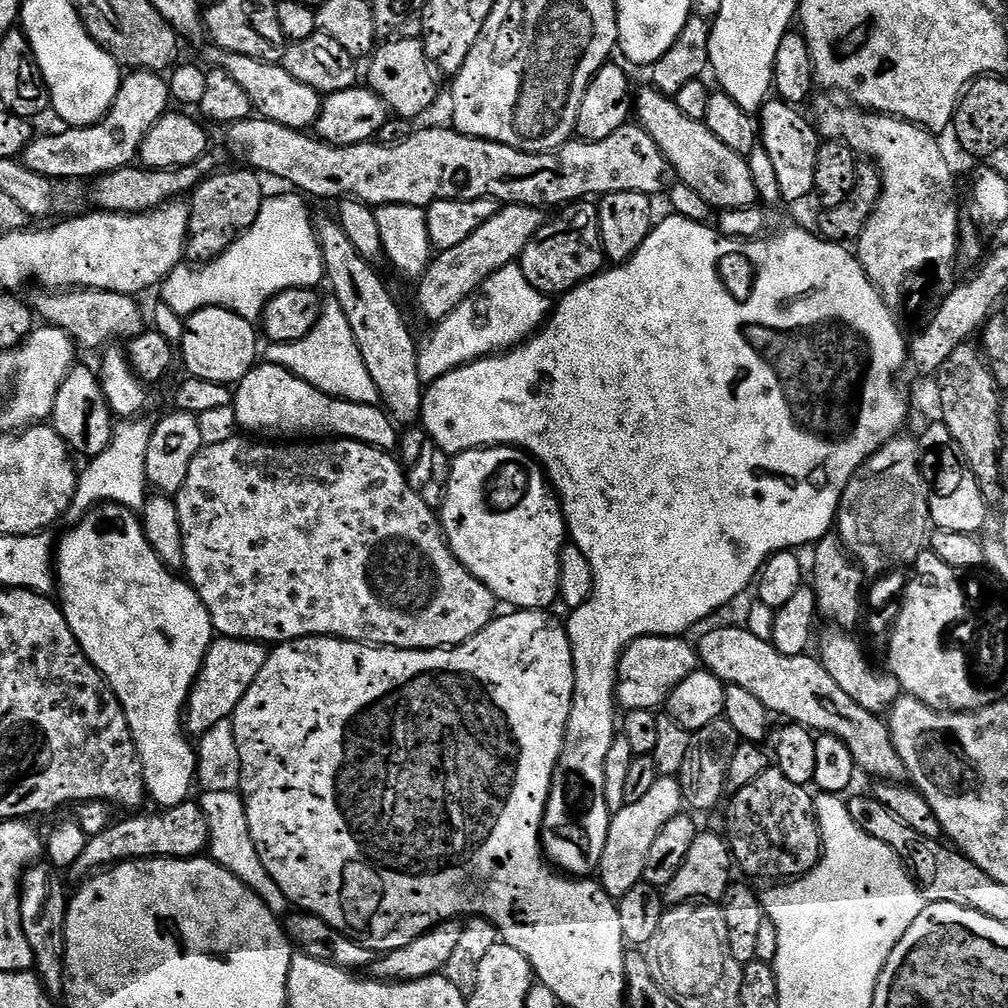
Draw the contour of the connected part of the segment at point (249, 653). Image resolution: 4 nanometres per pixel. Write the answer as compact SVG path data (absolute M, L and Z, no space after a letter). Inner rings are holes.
M229 636L213 639L208 647L204 665L192 684L192 693L188 695L186 705L186 728L193 737L199 738L209 732L218 722L229 719L236 712L238 702L250 690L258 670L266 666L269 649L256 640L239 640Z

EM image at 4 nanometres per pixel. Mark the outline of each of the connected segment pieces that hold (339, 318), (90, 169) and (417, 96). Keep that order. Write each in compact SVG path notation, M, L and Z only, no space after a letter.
M335 302L325 303L321 307L318 322L314 326L314 330L310 330L310 334L306 334L306 338L296 340L292 344L269 343L267 347L268 349L265 352L263 349L262 352L263 359L267 363L277 364L290 370L295 376L310 382L318 390L350 402L380 404L378 386L374 386L374 378L370 378L370 373L366 371L366 362L362 362L362 354L358 354L358 342L354 342L354 330L350 330L350 322L346 322L346 314L342 314L342 306L338 306Z
M143 70L129 71L120 81L120 89L110 106L110 110L98 123L90 128L68 126L63 129L65 132L52 132L49 136L37 135L28 144L28 149L25 150L22 157L22 163L30 170L34 170L34 174L42 174L51 180L67 180L69 182L81 182L80 180L88 179L91 181L93 178L133 167L137 163L140 147L146 134L150 134L150 130L154 130L154 126L170 110L172 103L168 81L161 73Z
M392 38L389 44L381 43L379 47L377 47L376 51L372 53L370 59L367 61L368 64L368 80L366 80L367 87L371 88L372 91L377 92L379 96L382 98L382 102L386 102L386 106L388 107L389 113L395 114L397 117L402 119L415 121L417 119L416 116L420 116L423 114L424 111L427 110L428 107L431 106L432 103L436 100L436 76L437 73L434 71L432 73L432 68L430 65L430 58L426 53L424 53L424 42L423 39L419 40L405 40L403 38Z

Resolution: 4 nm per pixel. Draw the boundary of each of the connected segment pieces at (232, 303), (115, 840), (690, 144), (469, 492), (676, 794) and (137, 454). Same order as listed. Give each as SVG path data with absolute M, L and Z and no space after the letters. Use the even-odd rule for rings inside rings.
M269 195L262 210L258 210L254 226L241 234L217 260L175 268L162 281L159 292L165 304L157 306L154 324L162 338L173 342L181 340L185 318L203 308L225 308L247 320L259 321L270 298L291 288L316 288L319 280L325 279L313 213L308 213L299 195L291 195Z
M185 802L173 808L148 811L125 815L128 816L125 820L117 819L106 830L102 830L102 834L91 837L91 846L84 851L82 858L78 858L75 871L92 874L100 869L111 868L114 864L122 864L125 860L191 860L199 857L209 847L211 832L208 817L203 813L199 803Z
M645 86L641 92L639 89L635 93L634 116L640 127L646 130L646 134L650 134L650 138L654 138L654 142L658 142L658 150L662 150L662 154L668 159L668 165L672 167L675 179L681 184L690 186L690 190L698 190L698 194L702 194L702 198L712 209L751 208L757 203L754 174L750 170L747 159L734 154L734 150L730 150L730 146L722 146L722 142L718 142L718 138L714 138L714 134L706 127L703 120L686 118L686 114L682 114L682 110L678 110L673 97L664 95L654 87Z
M481 446L472 448L468 452L458 452L451 457L451 468L449 470L448 489L444 495L444 505L438 510L440 522L444 530L444 537L452 548L453 554L466 566L478 582L482 582L496 596L501 605L512 604L516 610L548 610L557 603L560 594L560 552L566 543L566 525L564 523L564 510L560 506L560 501L548 482L547 475L539 460L528 455L522 448L511 446Z
M661 776L660 780L654 782L652 789L639 802L625 804L622 810L614 813L608 821L606 850L602 850L602 858L598 869L599 882L610 895L614 898L622 897L626 894L626 890L630 890L630 886L643 881L646 857L650 855L650 846L654 846L654 838L658 838L658 830L662 830L662 826L666 826L666 822L670 822L670 818L681 815L684 807L685 803L682 798L679 779L674 776Z
M124 418L112 429L112 437L102 454L91 457L79 473L76 482L76 496L67 510L69 517L83 518L93 508L107 502L122 504L126 508L140 510L150 492L146 474L146 450L150 450L153 425L144 418Z

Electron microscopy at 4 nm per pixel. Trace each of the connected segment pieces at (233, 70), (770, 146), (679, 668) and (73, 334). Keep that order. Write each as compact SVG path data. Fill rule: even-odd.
M213 47L211 51L213 60L211 63L215 67L224 68L226 74L230 74L230 78L234 78L234 82L238 82L238 86L242 86L242 90L246 90L257 117L270 122L278 122L287 128L301 130L311 129L319 120L322 103L320 93L310 90L310 86L298 82L298 78L292 77L284 69L283 63L264 64L261 60L225 52L224 49L217 47Z
M770 98L758 113L758 144L770 154L770 162L778 173L780 199L786 205L795 200L804 200L814 193L814 165L818 163L818 150L822 137L813 121L800 113L795 104Z
M643 636L630 642L616 667L616 698L624 712L656 710L667 705L678 682L686 682L701 667L700 654L680 636Z
M98 288L61 292L40 290L34 299L34 312L45 325L62 329L81 349L103 349L113 342L120 342L116 340L124 342L145 332L144 312L136 300L139 299L127 292L106 292Z

